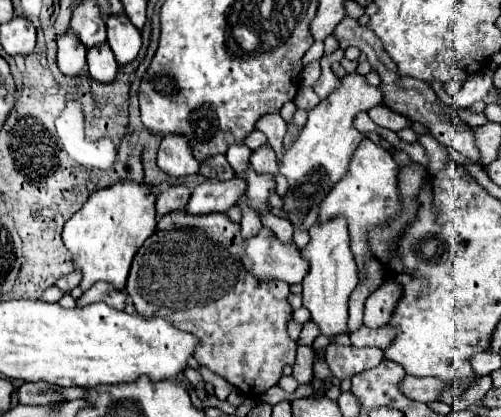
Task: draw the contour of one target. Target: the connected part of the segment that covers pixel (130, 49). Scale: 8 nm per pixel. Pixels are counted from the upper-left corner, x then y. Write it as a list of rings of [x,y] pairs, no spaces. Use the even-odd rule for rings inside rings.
[[[127,16],[107,18],[107,44],[111,46],[119,66],[131,64],[141,50],[141,34]]]

